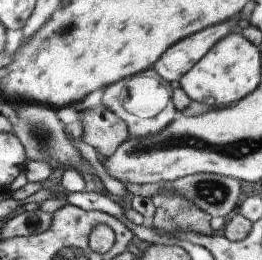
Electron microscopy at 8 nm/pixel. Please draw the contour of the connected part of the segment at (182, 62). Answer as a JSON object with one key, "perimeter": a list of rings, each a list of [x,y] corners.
{"perimeter":[[[239,16],[232,17],[226,22],[203,28],[190,36],[180,39],[169,46],[153,64],[153,69],[160,78],[171,84],[178,83],[180,78],[218,42],[224,38],[232,26],[243,24]]]}

